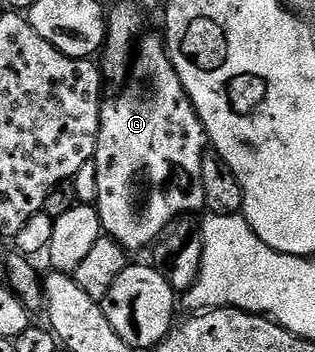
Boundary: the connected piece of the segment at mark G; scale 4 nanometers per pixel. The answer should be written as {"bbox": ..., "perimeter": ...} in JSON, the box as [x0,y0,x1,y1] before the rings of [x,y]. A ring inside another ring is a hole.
{"bbox":[93,34,208,253],"perimeter":[[[147,34],[137,44],[136,62],[132,71],[135,76],[146,78],[146,88],[134,87],[123,95],[114,95],[105,100],[100,113],[98,144],[93,163],[96,165],[98,186],[98,216],[102,230],[109,238],[116,240],[128,253],[153,248],[166,234],[168,228],[183,217],[190,217],[193,211],[202,211],[206,206],[202,184],[202,159],[208,150],[206,130],[176,73],[170,63],[165,42]]]}

